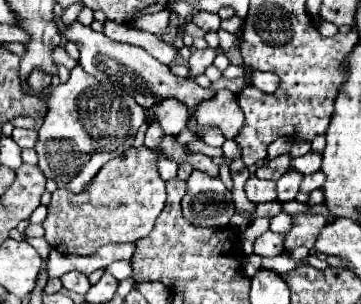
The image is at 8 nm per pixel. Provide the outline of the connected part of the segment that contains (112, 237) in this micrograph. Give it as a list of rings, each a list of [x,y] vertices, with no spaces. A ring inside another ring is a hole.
[[[164,135],[158,149],[150,149],[146,145],[130,147],[122,155],[110,159],[88,183],[88,189],[72,193],[60,187],[52,193],[48,217],[42,223],[48,245],[60,253],[88,257],[106,243],[132,243],[140,237],[146,237],[152,231],[156,217],[164,209],[164,201],[160,201],[160,193],[164,193],[164,181],[158,173],[158,155],[166,155],[180,165],[190,163],[194,169],[206,171],[208,175],[218,175],[218,165],[210,157],[192,153],[186,145],[178,143],[176,137]]]

